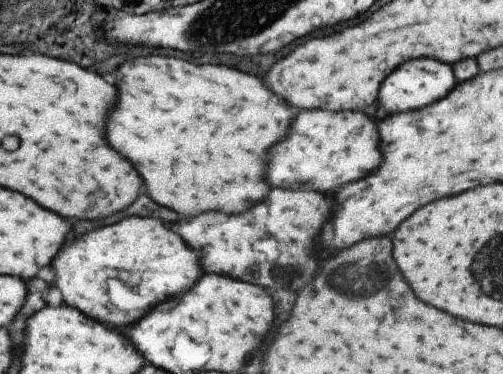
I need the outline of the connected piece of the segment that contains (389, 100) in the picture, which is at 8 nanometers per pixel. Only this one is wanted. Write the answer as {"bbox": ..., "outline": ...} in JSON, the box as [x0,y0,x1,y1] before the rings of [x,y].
{"bbox":[379,59,455,113],"outline":[[[413,59],[413,61],[403,63],[383,81],[381,91],[379,91],[379,101],[391,113],[413,111],[413,109],[421,109],[443,99],[453,87],[455,87],[455,75],[453,75],[451,65],[435,61],[435,59]]]}

